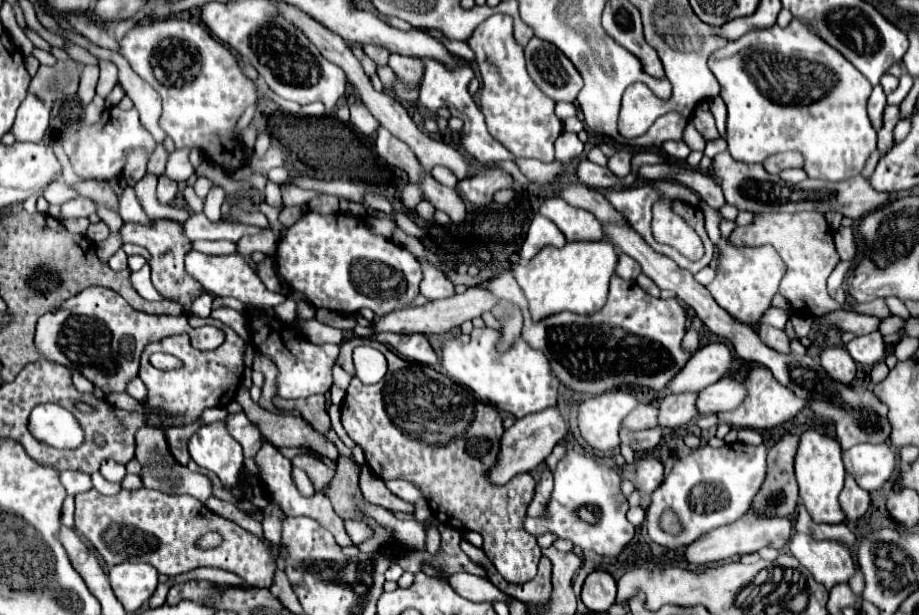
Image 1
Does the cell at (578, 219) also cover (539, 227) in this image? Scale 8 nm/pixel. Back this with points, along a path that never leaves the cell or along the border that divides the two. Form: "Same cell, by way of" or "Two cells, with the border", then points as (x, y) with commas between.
Two cells, with the border (537, 213), (549, 218), (558, 226), (566, 237), (567, 242)

